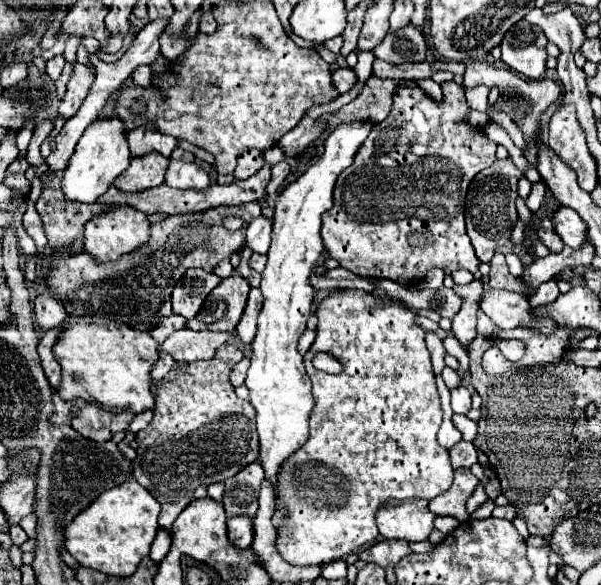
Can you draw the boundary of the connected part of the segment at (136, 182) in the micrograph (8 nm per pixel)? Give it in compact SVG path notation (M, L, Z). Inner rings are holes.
M149 153L145 157L131 157L129 169L117 177L113 183L121 191L141 191L147 187L157 187L165 181L169 159L161 157L159 153Z

